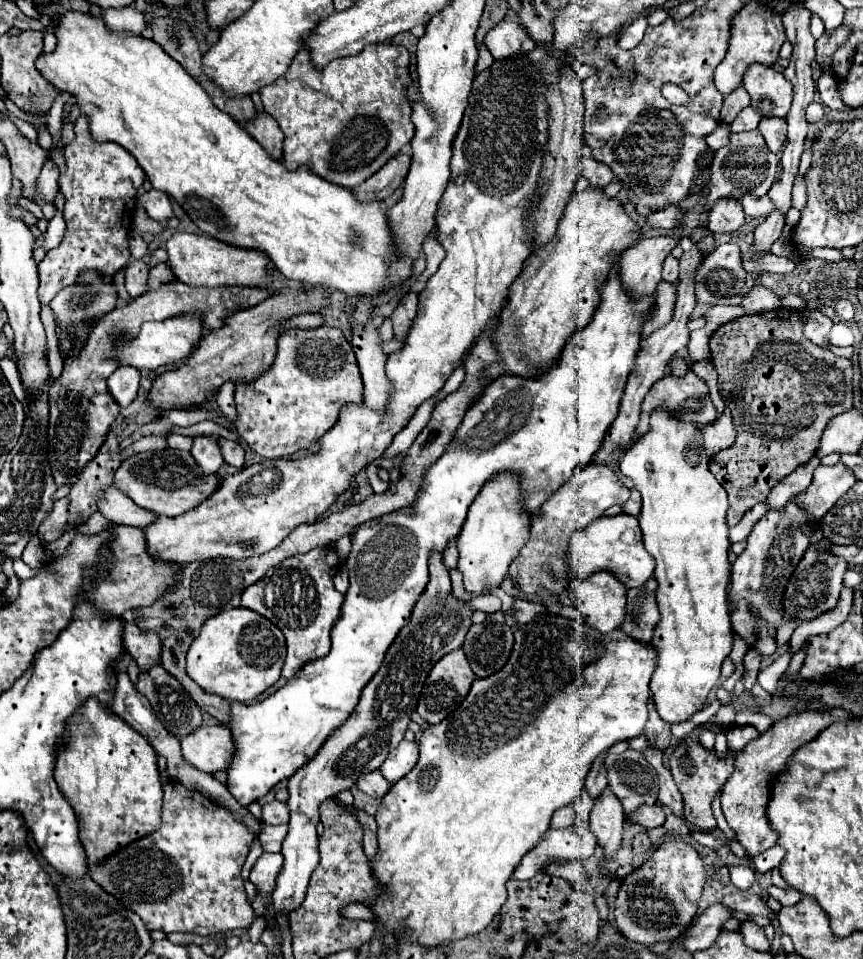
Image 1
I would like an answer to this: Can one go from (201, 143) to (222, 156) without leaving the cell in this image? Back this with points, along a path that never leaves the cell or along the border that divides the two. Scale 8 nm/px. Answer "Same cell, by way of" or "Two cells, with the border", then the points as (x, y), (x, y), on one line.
Same cell, by way of (211, 153)

